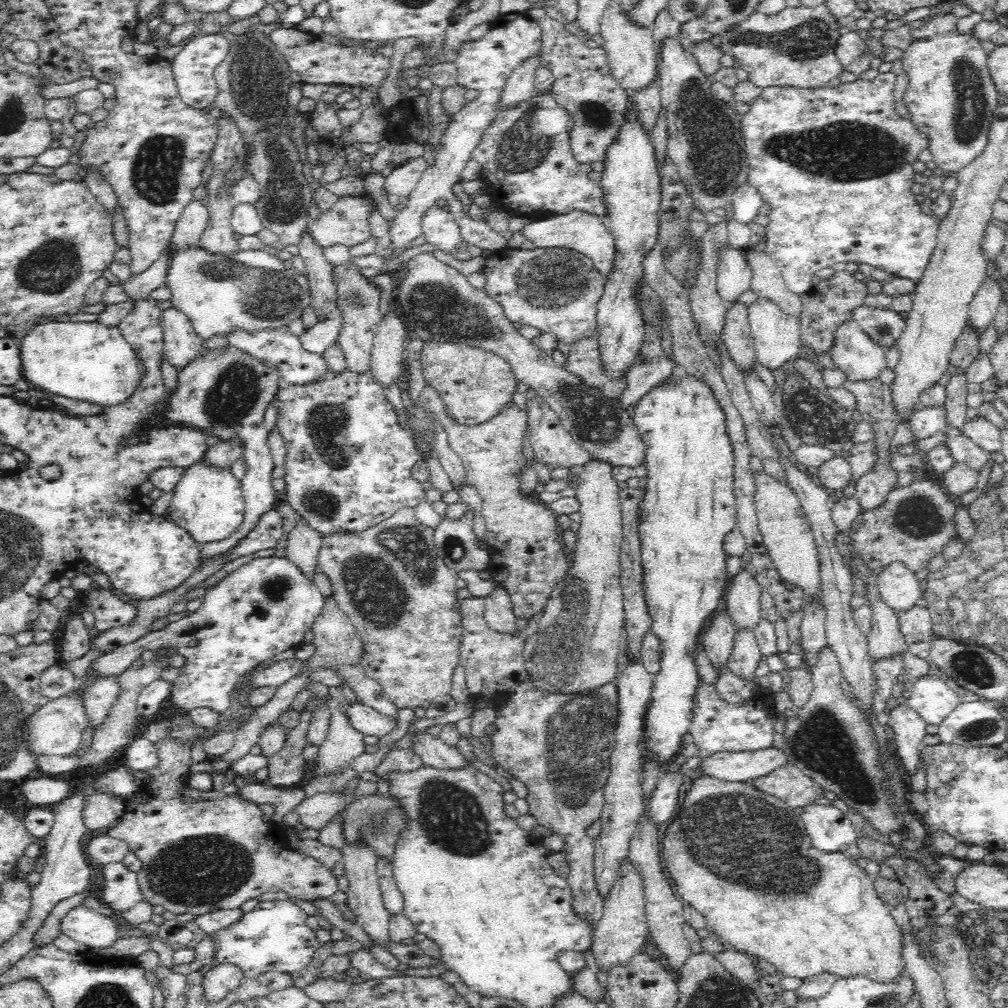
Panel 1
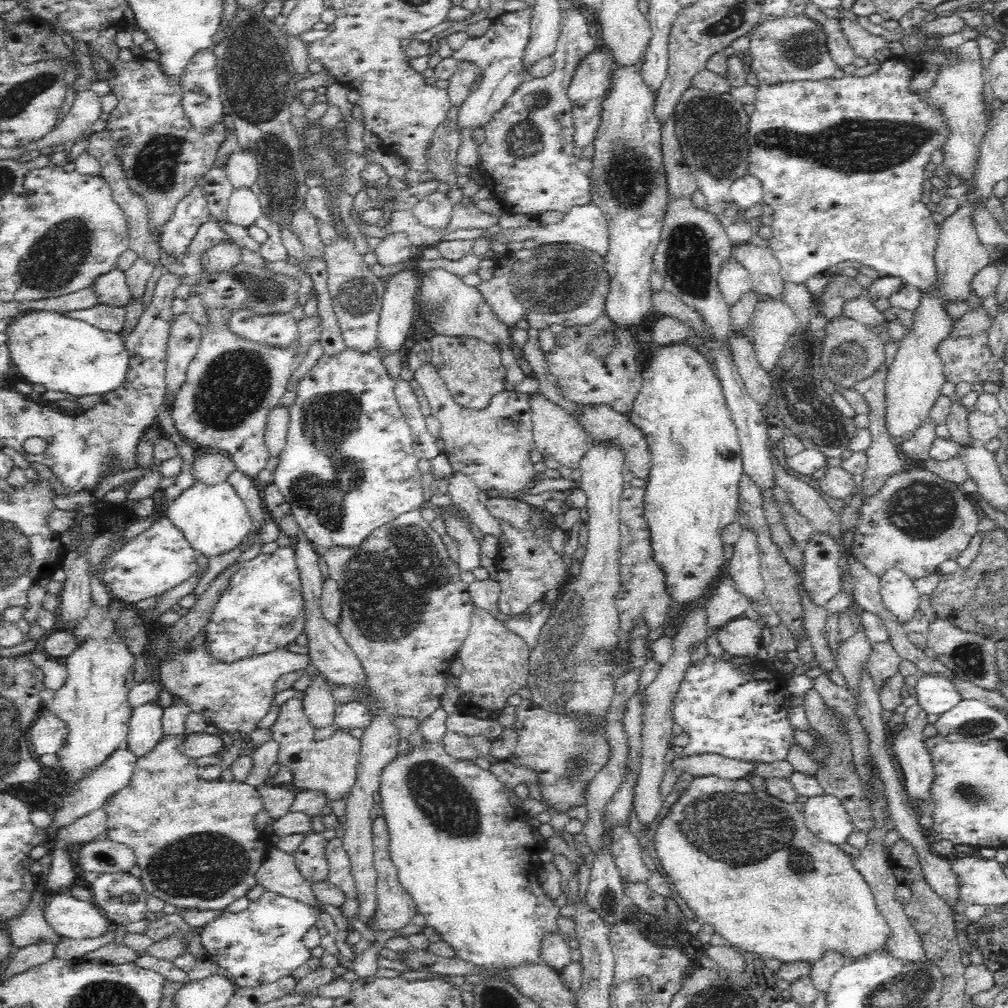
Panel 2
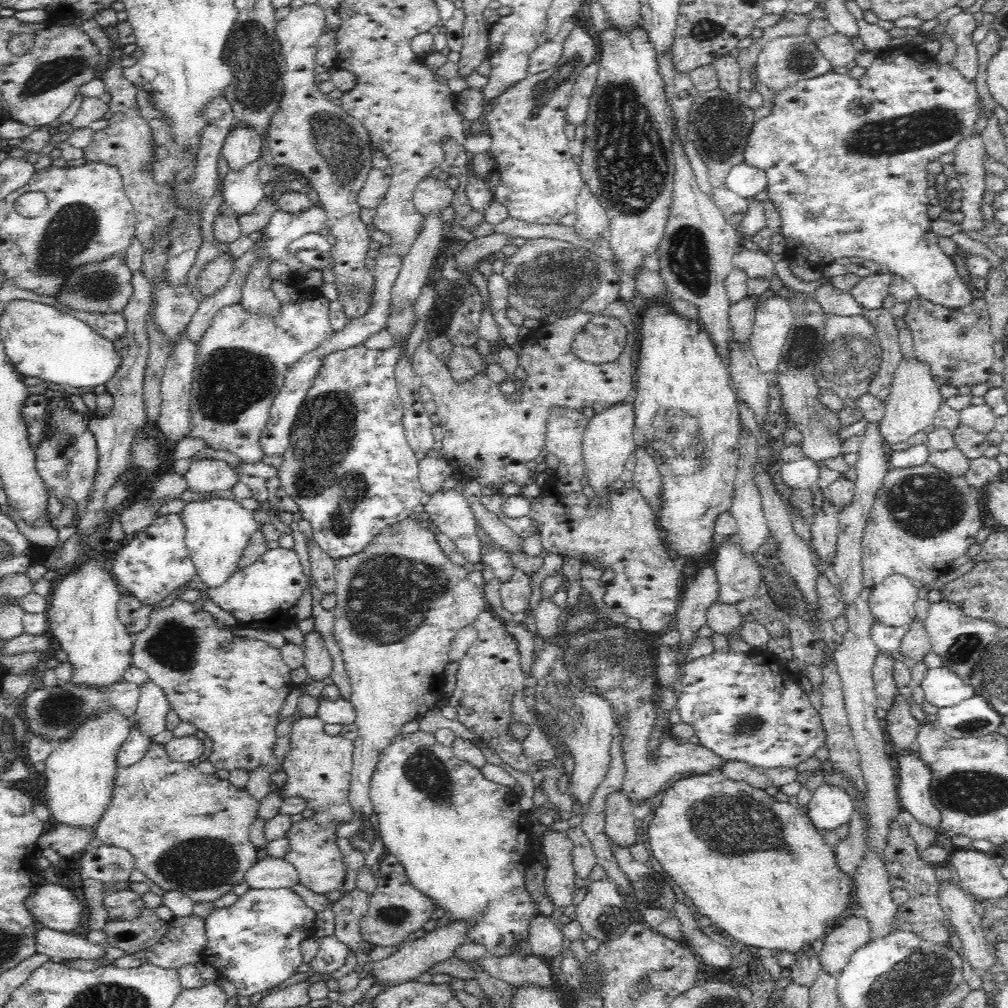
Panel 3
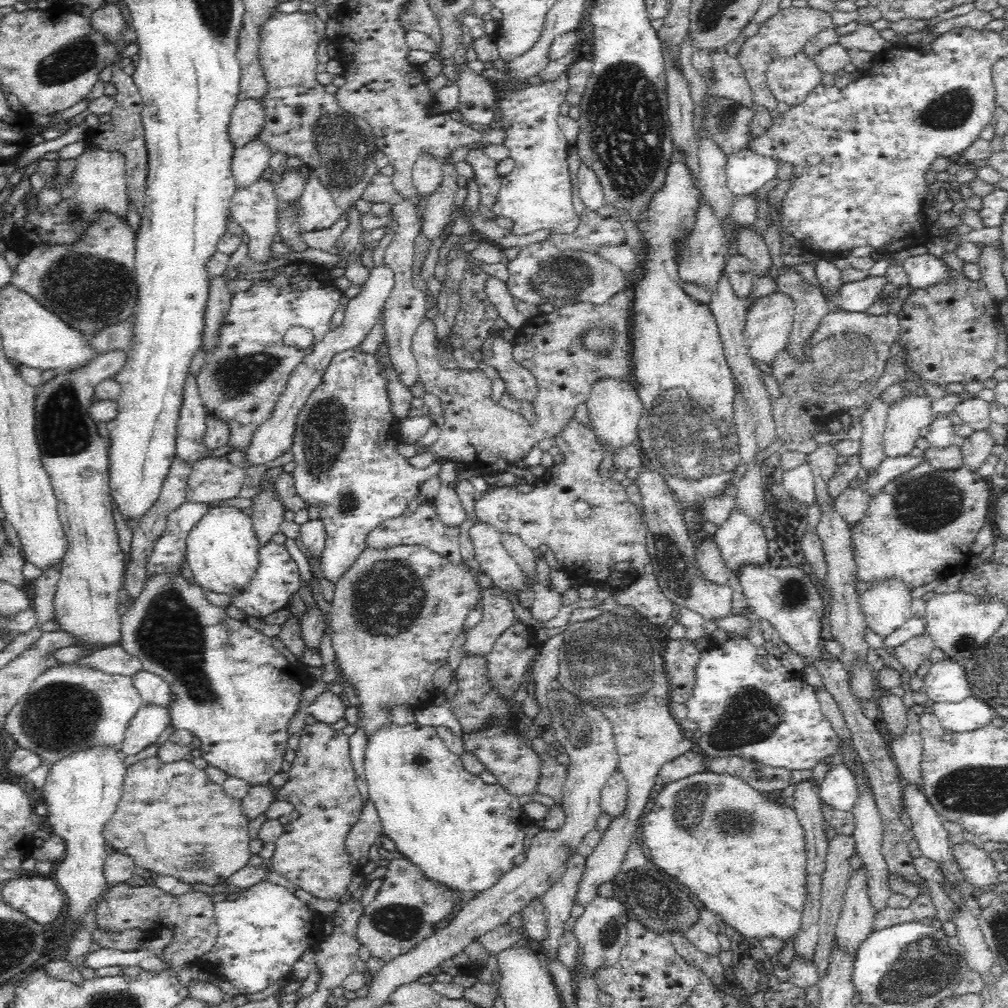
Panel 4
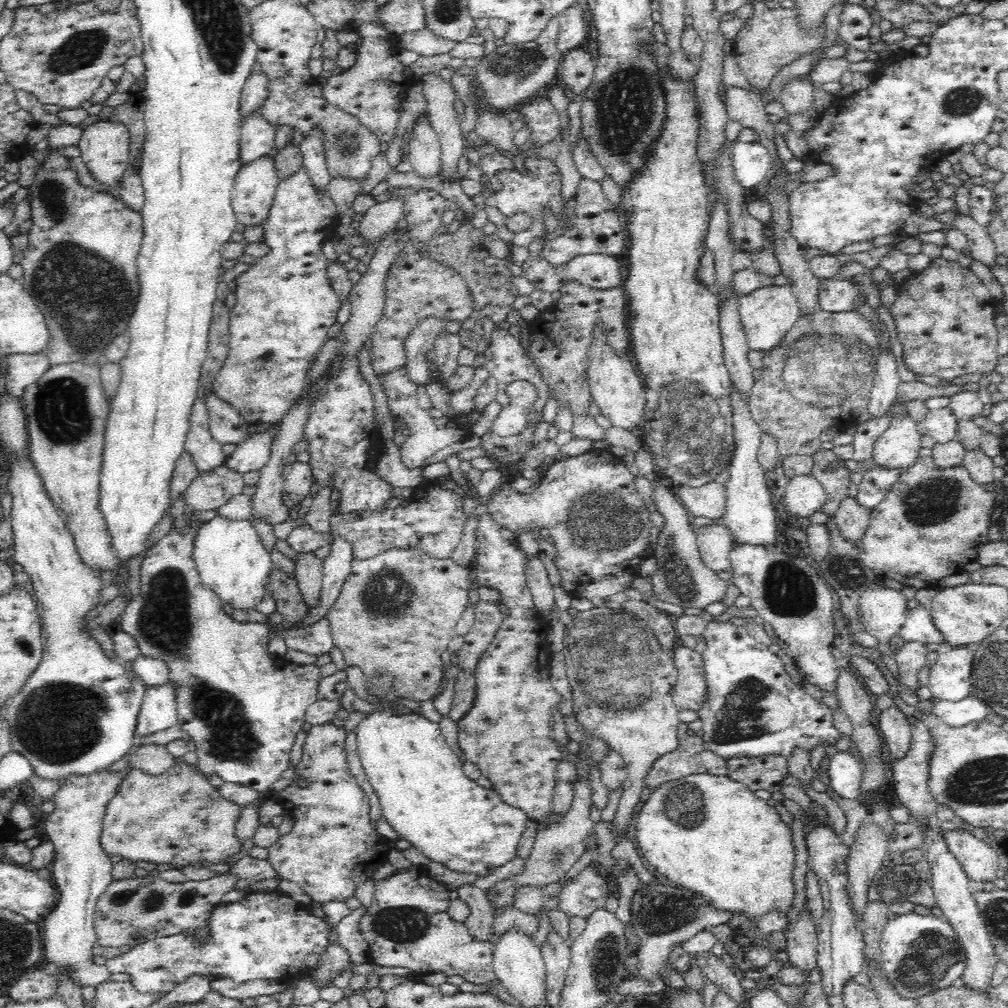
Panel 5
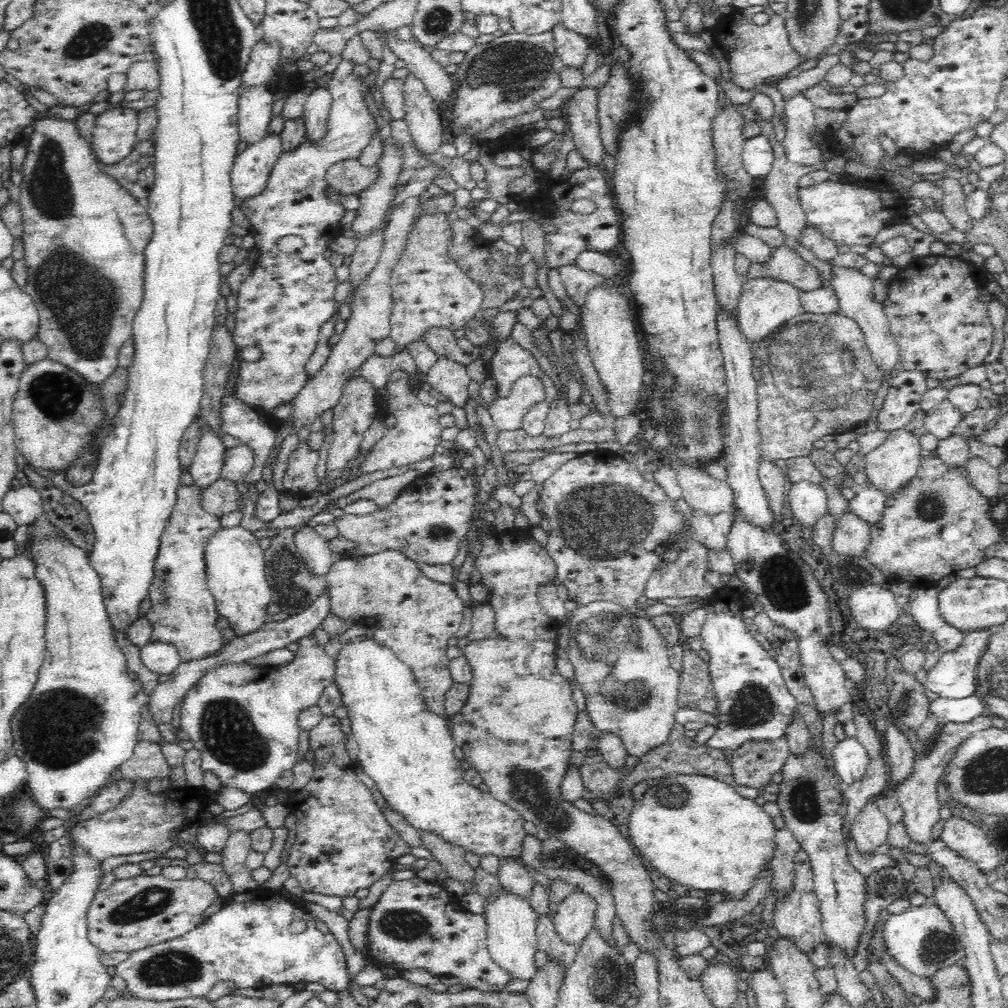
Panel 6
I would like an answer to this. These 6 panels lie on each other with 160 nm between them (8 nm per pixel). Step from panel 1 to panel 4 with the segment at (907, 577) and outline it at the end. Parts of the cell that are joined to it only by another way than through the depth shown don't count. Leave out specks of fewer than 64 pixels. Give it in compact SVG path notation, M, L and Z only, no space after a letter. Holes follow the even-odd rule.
M888 577L882 582L873 583L872 587L864 592L860 598L861 610L865 616L865 623L874 633L885 637L887 634L900 628L907 620L914 616L910 604L913 600L911 588L900 578Z

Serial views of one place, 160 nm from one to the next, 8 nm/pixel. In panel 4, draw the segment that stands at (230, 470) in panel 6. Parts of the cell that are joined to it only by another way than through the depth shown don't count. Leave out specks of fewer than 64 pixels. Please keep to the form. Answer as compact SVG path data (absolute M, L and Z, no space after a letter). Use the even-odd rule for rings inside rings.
M380 264L380 266L371 268L368 281L363 285L361 292L349 300L342 324L327 332L322 341L312 347L311 352L299 363L296 363L296 366L293 366L286 388L278 397L272 414L254 432L252 442L248 444L248 450L244 452L248 463L252 463L252 465L265 464L280 458L284 452L289 450L293 443L296 421L301 408L308 400L310 393L321 383L321 376L324 374L324 369L329 365L330 359L336 356L338 352L357 349L362 344L370 330L378 324L385 302L394 286L395 273L390 266Z

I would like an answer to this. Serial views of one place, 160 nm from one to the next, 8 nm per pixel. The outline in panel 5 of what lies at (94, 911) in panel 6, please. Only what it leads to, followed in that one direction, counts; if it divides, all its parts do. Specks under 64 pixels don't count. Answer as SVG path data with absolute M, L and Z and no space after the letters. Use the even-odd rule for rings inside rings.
M234 873L218 874L201 881L188 880L182 884L172 884L152 875L113 880L100 895L95 908L96 942L104 946L129 944L133 947L161 936L187 933L199 944L206 944L212 938L212 912L221 903L222 896L236 888L238 880L240 877Z

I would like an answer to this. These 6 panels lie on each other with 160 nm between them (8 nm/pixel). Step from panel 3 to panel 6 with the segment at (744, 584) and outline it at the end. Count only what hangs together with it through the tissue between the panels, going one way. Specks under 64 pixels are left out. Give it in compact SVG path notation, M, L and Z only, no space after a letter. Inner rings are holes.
M718 308L718 336L721 354L725 368L726 384L728 387L726 445L724 448L724 466L727 469L727 483L733 491L733 511L751 526L773 533L776 524L774 509L764 491L759 477L760 429L758 428L757 381L752 375L754 352L752 346L744 339L737 327L737 321L731 314L725 314Z

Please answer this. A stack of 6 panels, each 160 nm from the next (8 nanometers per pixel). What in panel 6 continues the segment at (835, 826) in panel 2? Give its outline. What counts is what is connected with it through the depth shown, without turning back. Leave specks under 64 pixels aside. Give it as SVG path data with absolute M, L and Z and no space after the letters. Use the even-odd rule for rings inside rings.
M854 737L838 742L832 750L835 778L844 786L850 786L860 780L868 768L868 755Z

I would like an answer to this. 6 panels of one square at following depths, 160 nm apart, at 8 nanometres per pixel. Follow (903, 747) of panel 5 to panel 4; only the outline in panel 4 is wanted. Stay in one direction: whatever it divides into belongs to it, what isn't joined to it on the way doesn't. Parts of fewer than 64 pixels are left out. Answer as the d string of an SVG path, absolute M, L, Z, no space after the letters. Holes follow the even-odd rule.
M878 688L876 704L881 711L879 718L884 720L888 726L891 737L894 738L896 734L904 734L908 718L906 717L906 706L901 698L894 696L892 690L888 688Z

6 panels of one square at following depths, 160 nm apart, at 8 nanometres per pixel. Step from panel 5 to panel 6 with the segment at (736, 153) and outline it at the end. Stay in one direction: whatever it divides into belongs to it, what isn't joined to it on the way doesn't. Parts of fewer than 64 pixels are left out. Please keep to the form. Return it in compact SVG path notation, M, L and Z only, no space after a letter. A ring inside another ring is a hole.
M761 134L744 141L743 167L752 178L764 178L771 171L773 160L772 147Z

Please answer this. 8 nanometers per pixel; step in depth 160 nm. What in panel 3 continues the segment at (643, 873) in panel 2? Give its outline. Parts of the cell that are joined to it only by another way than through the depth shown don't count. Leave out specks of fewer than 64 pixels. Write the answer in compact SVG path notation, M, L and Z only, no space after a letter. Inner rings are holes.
M621 791L612 794L606 804L605 834L610 842L630 851L639 840L639 822L632 815L635 804Z

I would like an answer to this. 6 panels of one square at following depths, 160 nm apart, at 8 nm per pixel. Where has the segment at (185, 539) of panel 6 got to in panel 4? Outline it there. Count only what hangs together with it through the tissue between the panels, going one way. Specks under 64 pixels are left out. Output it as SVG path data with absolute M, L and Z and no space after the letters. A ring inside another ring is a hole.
M182 575L174 576L174 578L156 576L156 578L147 580L144 590L133 599L130 610L121 618L122 628L120 628L120 632L122 633L122 642L120 644L126 652L137 657L142 662L145 672L151 672L159 676L164 683L169 685L173 695L169 704L171 726L174 729L186 729L201 740L202 746L199 749L201 757L208 762L210 767L224 771L227 776L240 777L251 785L262 783L269 785L272 776L280 773L282 770L281 766L285 761L287 749L289 749L289 736L287 734L289 723L299 709L303 691L308 687L311 679L308 676L307 669L300 669L292 665L290 660L280 650L272 647L270 637L264 635L258 629L254 629L246 621L230 618L230 616L226 615L225 609L216 607L207 601L204 590L197 583L188 582Z

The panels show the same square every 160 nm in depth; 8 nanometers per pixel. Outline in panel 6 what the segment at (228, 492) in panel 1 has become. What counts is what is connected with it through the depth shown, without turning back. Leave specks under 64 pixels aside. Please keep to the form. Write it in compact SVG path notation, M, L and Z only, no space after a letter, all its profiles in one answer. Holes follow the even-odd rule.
M240 525L220 527L206 541L206 585L215 596L219 616L227 618L235 635L248 634L270 621L267 608L270 606L272 589L267 581L264 552L253 532Z

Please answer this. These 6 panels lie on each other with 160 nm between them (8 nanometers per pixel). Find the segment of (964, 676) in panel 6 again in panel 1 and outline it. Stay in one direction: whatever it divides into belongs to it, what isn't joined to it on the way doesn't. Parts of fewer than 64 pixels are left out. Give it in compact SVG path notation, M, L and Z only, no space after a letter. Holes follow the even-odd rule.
M930 674L912 680L906 703L926 725L939 726L961 704L960 696L938 677Z

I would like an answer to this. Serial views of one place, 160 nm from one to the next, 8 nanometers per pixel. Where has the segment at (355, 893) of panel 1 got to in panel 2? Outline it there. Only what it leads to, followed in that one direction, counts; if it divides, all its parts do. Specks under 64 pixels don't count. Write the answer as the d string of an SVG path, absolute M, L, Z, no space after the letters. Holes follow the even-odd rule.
M413 510L412 512L398 515L391 523L383 524L378 528L375 528L359 545L356 546L335 546L335 547L324 547L321 548L322 556L326 560L329 570L329 578L323 583L323 592L320 597L320 608L321 615L328 624L331 624L334 628L338 628L342 638L349 644L349 647L356 653L356 656L360 659L362 665L364 665L364 671L366 671L366 678L371 692L376 692L379 702L377 704L364 704L371 714L374 716L374 723L364 731L364 735L361 738L361 760L358 766L357 779L352 786L346 800L346 824L343 825L344 834L342 834L342 842L346 854L349 856L350 870L354 879L354 888L356 891L355 898L357 899L357 914L356 917L359 922L367 924L368 928L372 931L378 923L375 922L376 912L378 912L378 895L377 895L377 870L374 866L374 847L373 847L373 820L370 818L370 809L374 806L374 800L372 799L374 791L378 790L380 784L380 776L384 768L391 764L398 754L398 746L401 741L398 735L398 731L394 729L392 720L394 716L408 716L410 718L416 718L421 722L426 720L428 716L431 716L440 707L440 696L447 689L448 677L451 677L450 665L457 655L459 654L460 648L464 644L466 638L469 638L469 632L471 628L472 620L475 617L474 610L476 609L473 600L469 598L467 591L468 584L460 579L461 570L457 561L452 560L446 544L442 537L442 530L435 524L428 523L420 513L420 510Z

